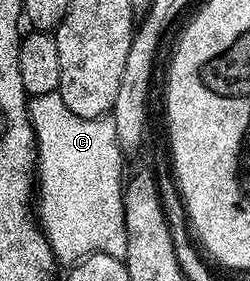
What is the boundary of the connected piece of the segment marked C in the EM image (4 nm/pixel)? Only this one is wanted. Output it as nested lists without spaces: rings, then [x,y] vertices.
[[[60,94],[29,98],[29,119],[37,137],[35,178],[39,183],[39,225],[58,263],[76,264],[88,254],[106,254],[124,259],[127,252],[125,195],[121,157],[111,116],[75,116]]]

